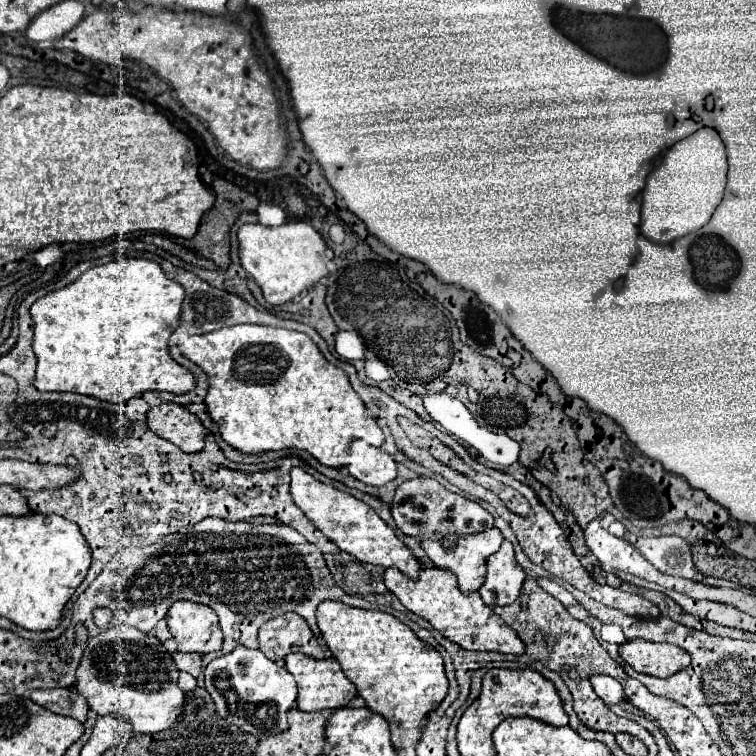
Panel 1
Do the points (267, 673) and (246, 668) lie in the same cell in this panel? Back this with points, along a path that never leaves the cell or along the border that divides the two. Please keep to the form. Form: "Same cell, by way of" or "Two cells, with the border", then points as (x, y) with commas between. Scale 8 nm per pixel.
Same cell, by way of (257, 665)

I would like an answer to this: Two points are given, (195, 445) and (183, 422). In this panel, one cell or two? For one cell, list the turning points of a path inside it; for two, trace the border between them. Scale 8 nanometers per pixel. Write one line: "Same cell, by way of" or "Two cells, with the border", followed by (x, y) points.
Same cell, by way of (189, 431)

